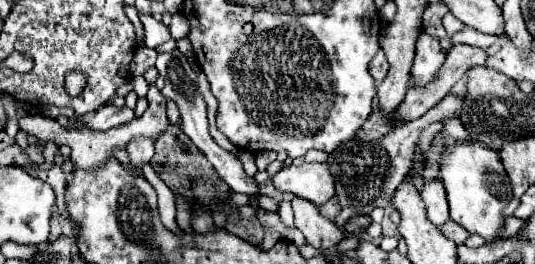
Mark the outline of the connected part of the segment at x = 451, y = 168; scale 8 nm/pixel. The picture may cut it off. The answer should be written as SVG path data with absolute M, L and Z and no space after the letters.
M452 144L452 150L440 162L440 180L446 186L448 204L450 204L450 218L464 226L470 234L480 234L486 244L494 244L502 240L498 234L504 230L504 214L502 210L514 198L508 174L500 162L500 156L480 144Z

